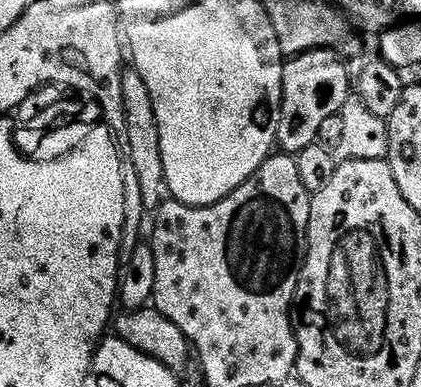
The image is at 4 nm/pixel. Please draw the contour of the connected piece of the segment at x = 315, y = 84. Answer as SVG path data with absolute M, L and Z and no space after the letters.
M328 48L296 54L284 65L283 102L277 111L275 127L275 141L282 153L297 156L305 147L316 145L319 129L349 101L353 78L350 73L347 75L346 64L334 49Z

